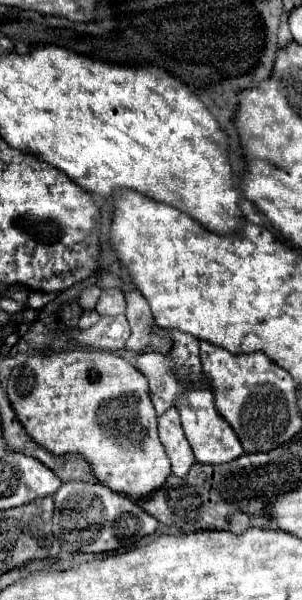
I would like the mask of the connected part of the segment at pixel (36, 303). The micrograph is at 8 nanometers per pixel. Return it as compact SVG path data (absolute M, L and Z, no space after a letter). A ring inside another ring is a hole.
M30 292L28 297L28 305L31 307L31 309L42 309L47 305L48 303L52 302L56 299L58 296L58 293L35 293Z

